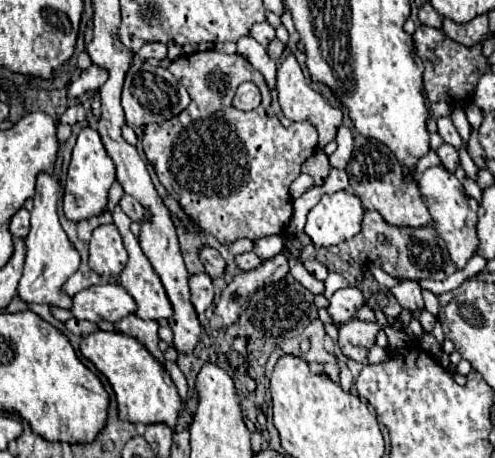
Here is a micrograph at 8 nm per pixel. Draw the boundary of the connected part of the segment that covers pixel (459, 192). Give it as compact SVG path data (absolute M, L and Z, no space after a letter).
M429 167L419 179L419 189L421 189L423 201L433 217L433 227L443 237L443 241L447 245L451 261L455 261L457 271L463 269L479 247L479 237L477 237L479 203L465 193L459 179L451 171L447 171L445 167Z

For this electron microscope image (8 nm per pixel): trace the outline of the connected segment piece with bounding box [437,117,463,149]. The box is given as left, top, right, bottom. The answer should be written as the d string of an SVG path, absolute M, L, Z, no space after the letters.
M449 117L437 119L437 127L439 127L439 135L445 139L445 143L453 145L455 149L459 149L459 147L463 145L463 141L461 141L461 137L459 137L459 133L457 133L457 129L455 129L455 125L451 123Z

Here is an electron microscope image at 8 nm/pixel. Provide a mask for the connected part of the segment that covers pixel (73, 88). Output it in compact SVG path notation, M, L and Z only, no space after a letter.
M91 65L89 69L83 69L79 79L73 81L67 89L67 95L69 99L77 99L79 95L87 93L87 91L93 91L93 89L99 89L99 85L103 85L103 81L107 81L107 71L105 69L99 69L99 65Z

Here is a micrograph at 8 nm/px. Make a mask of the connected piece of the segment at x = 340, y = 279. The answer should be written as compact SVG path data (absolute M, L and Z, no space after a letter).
M329 273L329 277L327 277L327 281L325 281L325 297L329 299L337 289L343 289L343 287L347 287L349 283L347 283L347 279L343 277L343 275L339 275L339 273Z

